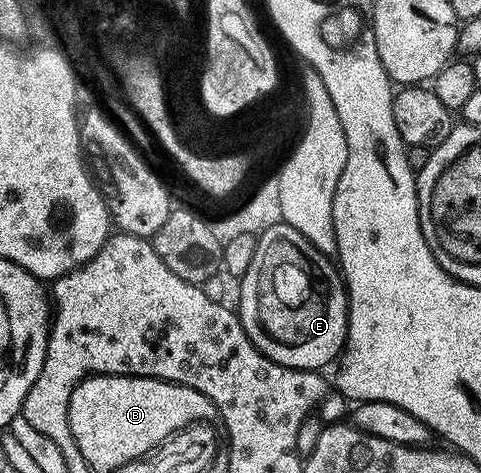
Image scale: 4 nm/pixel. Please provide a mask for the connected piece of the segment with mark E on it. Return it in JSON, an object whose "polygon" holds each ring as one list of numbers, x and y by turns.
{"polygon":[[280,221,274,223,269,229,262,231,257,238,257,249,253,253,253,261,249,261,249,269,241,277,240,283,243,284,239,287,239,307,237,306,237,314,243,323,245,333,251,338,253,345,262,355,267,355,273,361,277,361,286,367,295,367,299,371,323,369,326,363,332,362,331,364,334,364,340,358,343,345,347,342,347,312,349,310,347,289,336,264,328,256,317,250,297,229,293,229,289,224]]}

